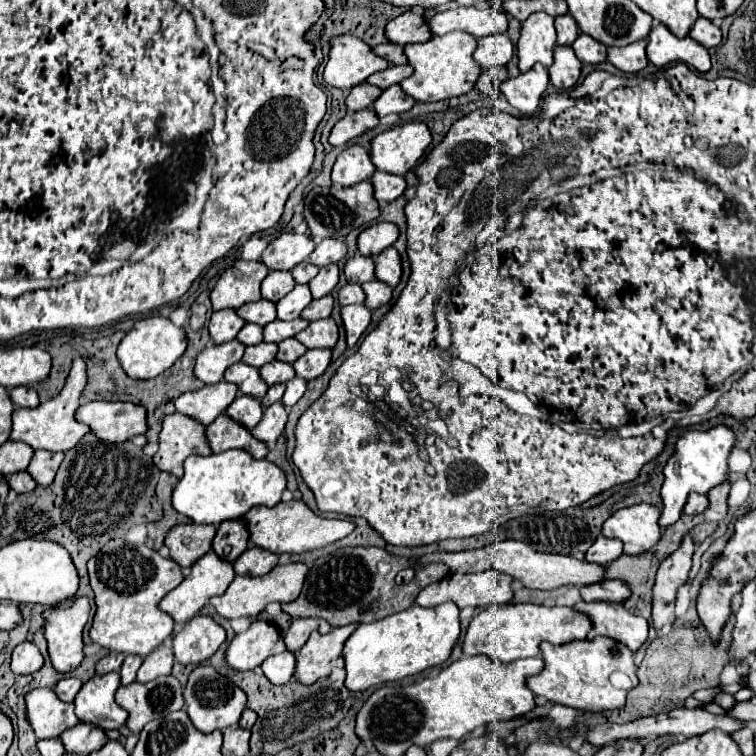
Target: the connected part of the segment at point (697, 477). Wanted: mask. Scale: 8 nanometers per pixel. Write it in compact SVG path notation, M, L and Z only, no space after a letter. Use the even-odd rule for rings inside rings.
M714 427L708 433L700 433L700 431L688 431L684 433L678 443L676 443L676 453L674 457L668 459L666 467L664 467L664 485L662 485L662 515L660 515L660 527L666 529L670 525L674 525L680 515L682 509L686 505L686 499L692 491L696 493L708 493L712 487L720 485L720 481L726 481L726 473L728 473L728 465L726 459L730 455L734 447L734 433L728 427Z

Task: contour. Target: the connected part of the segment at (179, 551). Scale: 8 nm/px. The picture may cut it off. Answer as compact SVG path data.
M176 525L166 535L166 547L170 549L170 559L180 567L192 567L202 555L210 551L216 527L212 525Z

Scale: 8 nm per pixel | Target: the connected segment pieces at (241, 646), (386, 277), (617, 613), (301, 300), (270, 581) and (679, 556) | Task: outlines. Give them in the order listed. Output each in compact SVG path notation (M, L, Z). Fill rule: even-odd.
M252 621L248 631L236 635L230 641L226 649L226 661L232 669L250 671L262 665L266 657L280 651L286 651L286 645L278 627L268 621Z
M394 247L384 249L378 257L376 257L376 279L388 283L390 287L396 287L402 275L402 263L400 263L400 255Z
M578 601L572 605L572 609L584 613L592 621L592 631L586 637L588 641L592 641L596 635L606 635L620 639L632 651L638 651L638 647L648 637L648 621L644 617L628 613L620 603Z
M296 285L288 295L284 295L284 297L276 303L278 319L280 319L280 321L292 321L292 319L300 317L302 309L304 309L310 301L312 301L312 295L310 295L308 285Z
M288 563L288 565L276 565L276 569L272 569L270 573L262 575L262 577L236 575L234 581L230 583L230 587L226 589L226 593L212 597L210 605L216 609L218 615L222 615L226 619L238 619L238 617L254 619L272 601L278 601L278 603L294 601L300 595L306 573L308 573L308 567L304 563Z
M688 533L676 553L666 557L658 569L656 585L654 585L654 601L652 601L652 619L658 633L672 627L674 615L674 601L676 591L686 583L690 567L692 567L692 533Z

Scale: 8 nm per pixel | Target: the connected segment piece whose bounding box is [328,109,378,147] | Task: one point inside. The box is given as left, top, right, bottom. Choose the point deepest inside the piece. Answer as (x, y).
(354, 124)

